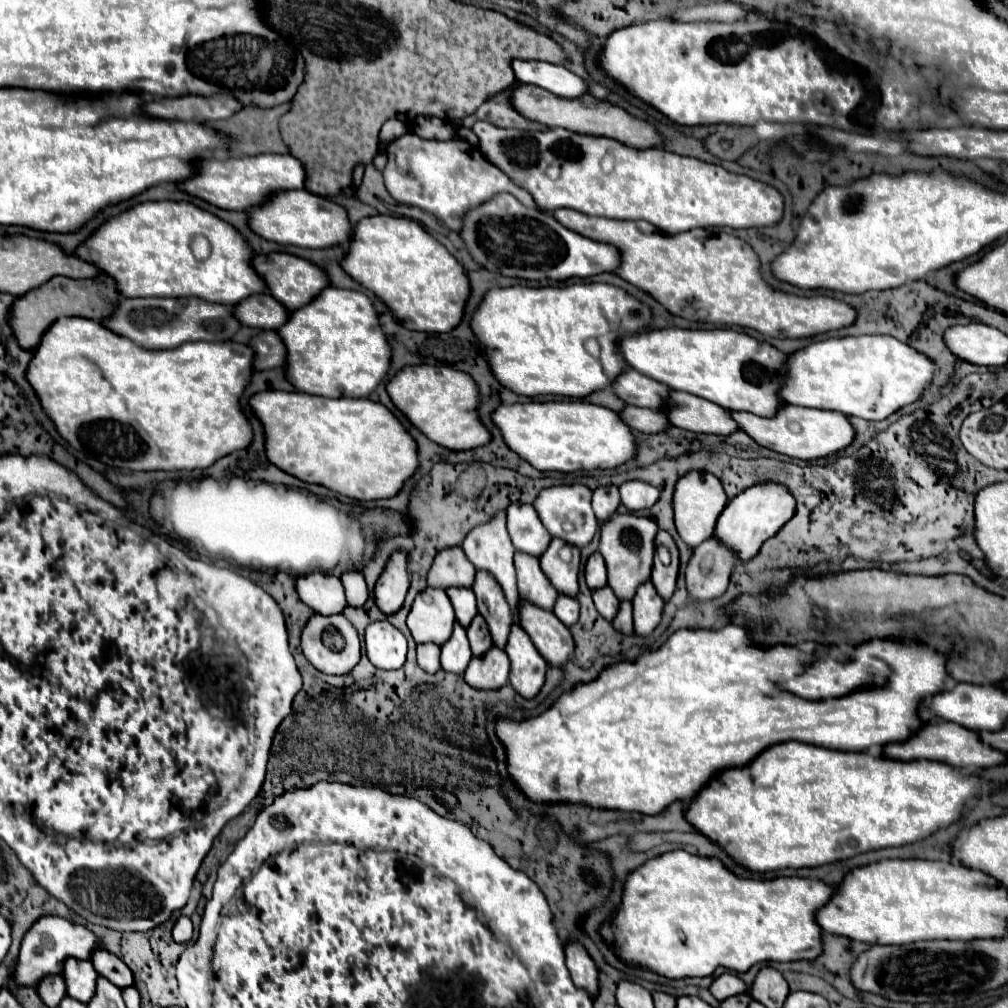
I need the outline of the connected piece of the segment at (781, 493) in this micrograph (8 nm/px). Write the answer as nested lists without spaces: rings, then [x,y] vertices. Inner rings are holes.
[[[760,482],[752,488],[746,488],[736,498],[732,498],[732,502],[728,502],[728,506],[718,518],[714,536],[722,540],[722,544],[726,544],[726,548],[730,548],[740,562],[748,562],[758,554],[760,546],[794,516],[794,510],[794,496],[790,496],[790,490],[786,486],[778,482]]]

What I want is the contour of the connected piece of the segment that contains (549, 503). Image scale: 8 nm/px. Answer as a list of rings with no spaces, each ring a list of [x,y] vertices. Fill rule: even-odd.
[[[584,484],[552,486],[552,488],[544,488],[544,490],[538,494],[538,498],[536,498],[536,502],[534,502],[534,508],[536,508],[542,524],[546,526],[546,530],[552,532],[552,536],[562,538],[562,540],[566,540],[568,544],[574,544],[574,546],[582,548],[582,546],[586,546],[586,544],[594,538],[596,528],[598,528],[598,520],[596,520],[594,512],[592,512],[590,502],[592,502],[592,490],[590,490],[588,486],[584,486]],[[564,520],[568,520],[568,522],[574,524],[574,530],[572,530],[572,532],[562,530],[562,522],[564,522]]]

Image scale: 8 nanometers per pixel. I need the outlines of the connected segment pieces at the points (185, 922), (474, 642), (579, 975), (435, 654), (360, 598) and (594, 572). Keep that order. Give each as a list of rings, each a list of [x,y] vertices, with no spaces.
[[[180,916],[172,928],[172,938],[178,942],[178,944],[184,944],[192,938],[192,922],[190,918],[186,916]]]
[[[474,616],[474,620],[470,622],[468,630],[468,640],[470,640],[470,648],[474,656],[482,656],[490,646],[492,646],[492,638],[490,638],[490,630],[486,628],[486,622],[482,620],[482,616]]]
[[[572,942],[572,944],[566,944],[564,954],[566,954],[566,968],[572,976],[574,986],[586,990],[590,998],[596,998],[598,996],[598,968],[594,966],[588,952],[582,948],[582,944]]]
[[[432,642],[418,644],[418,666],[428,674],[436,674],[440,670],[440,646]]]
[[[354,570],[354,572],[344,572],[340,578],[346,588],[348,606],[364,606],[364,602],[368,600],[368,594],[370,594],[364,576]]]
[[[594,552],[586,562],[586,584],[590,590],[602,588],[606,584],[606,564],[600,552]]]

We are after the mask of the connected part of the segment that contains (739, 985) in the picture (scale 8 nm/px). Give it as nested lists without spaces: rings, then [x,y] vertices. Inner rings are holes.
[[[724,972],[722,976],[718,976],[712,986],[710,986],[710,992],[716,1000],[726,1000],[730,996],[738,996],[738,994],[746,994],[748,992],[748,984],[738,978],[736,974],[730,974],[730,972]]]

